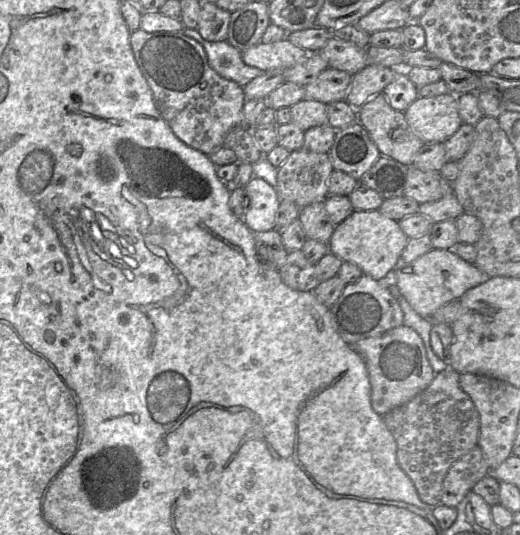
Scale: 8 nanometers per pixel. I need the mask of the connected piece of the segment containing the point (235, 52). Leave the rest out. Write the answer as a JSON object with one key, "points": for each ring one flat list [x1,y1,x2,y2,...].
{"points":[[184,28,183,33,204,47,210,66,222,77,244,87,252,79,264,73,261,69,247,65,241,51,226,41,208,41,197,29]]}

